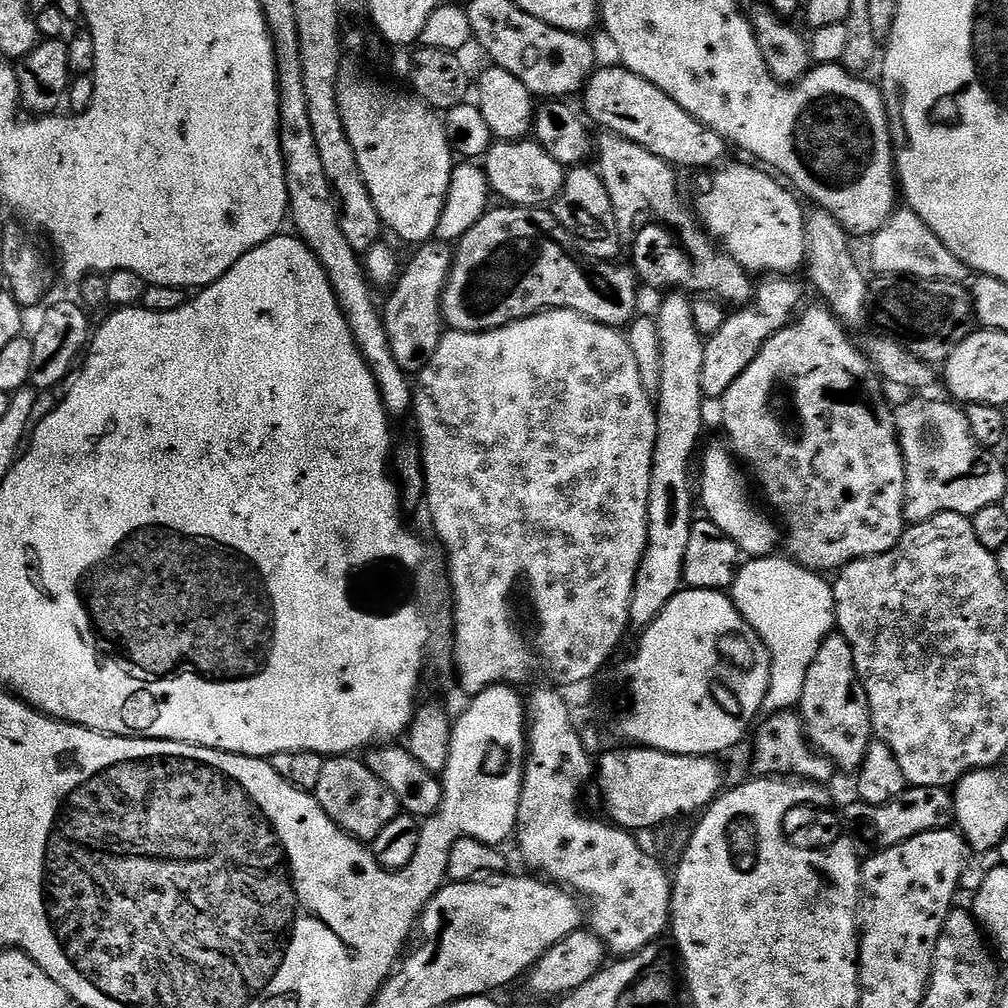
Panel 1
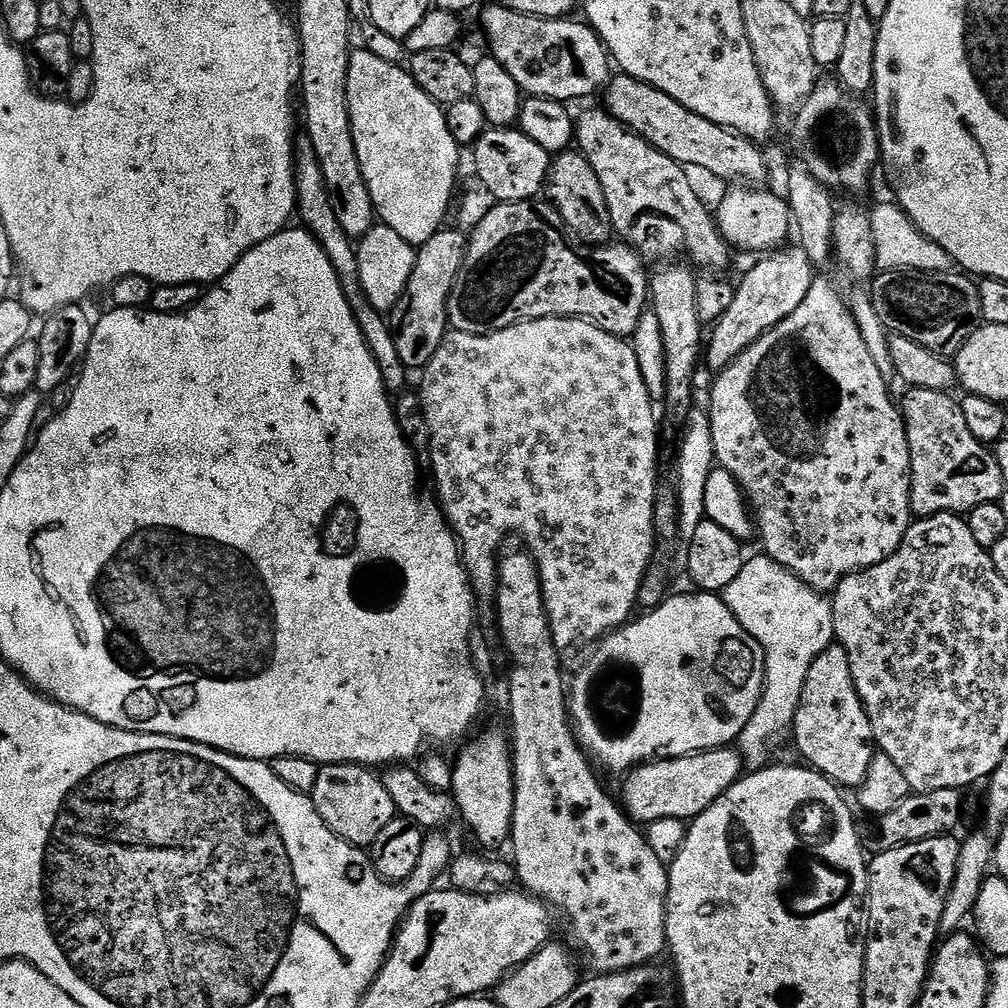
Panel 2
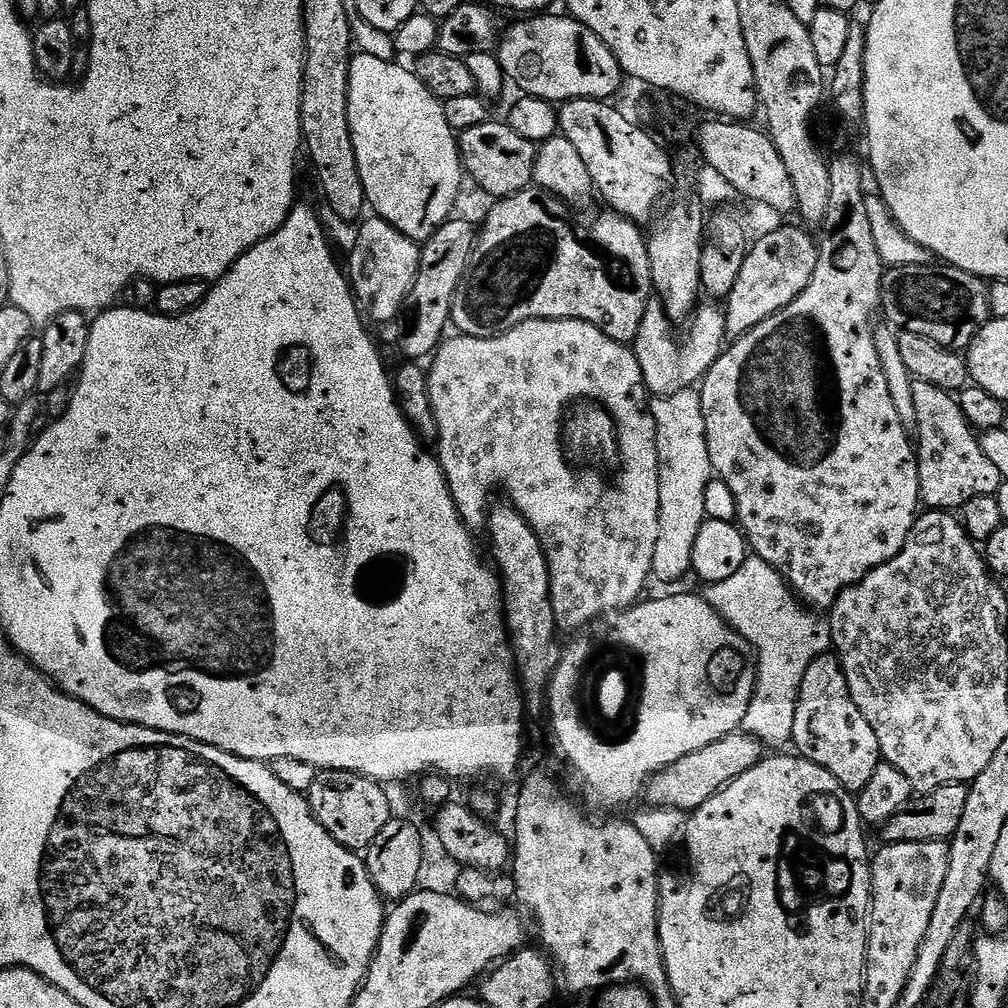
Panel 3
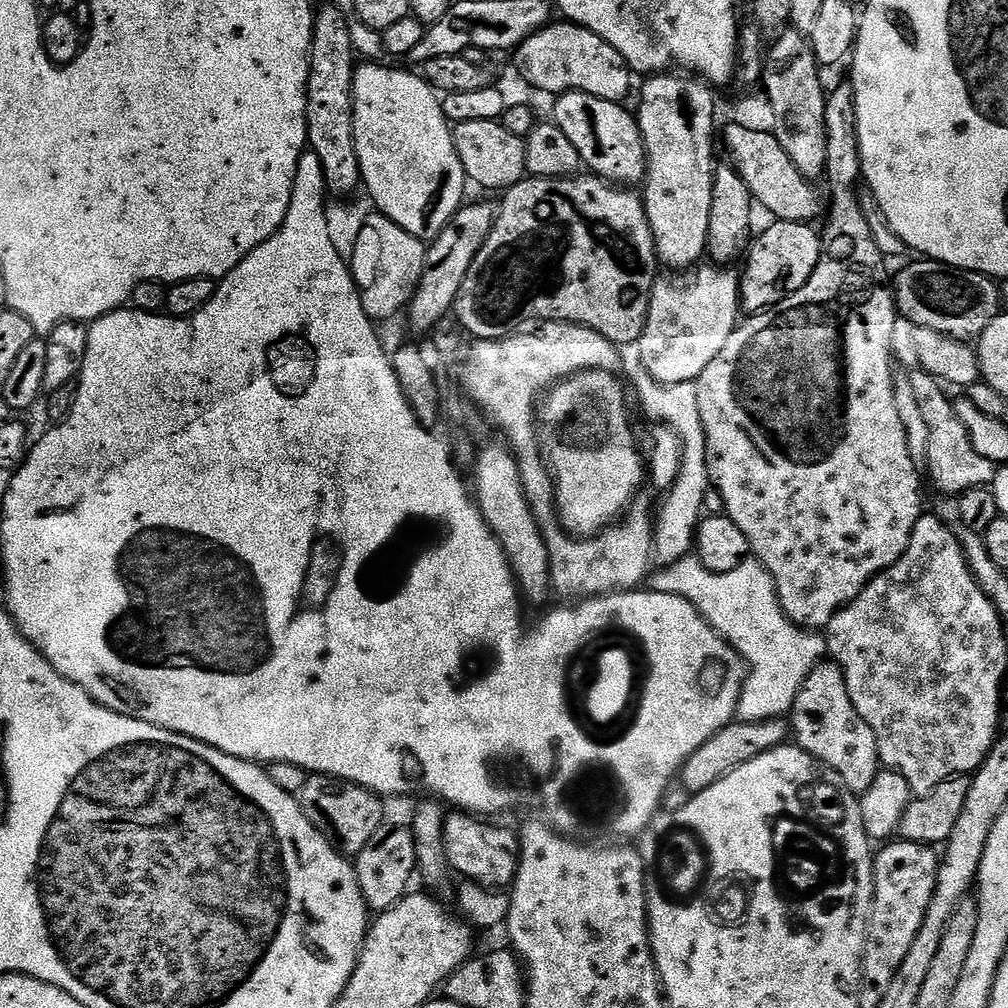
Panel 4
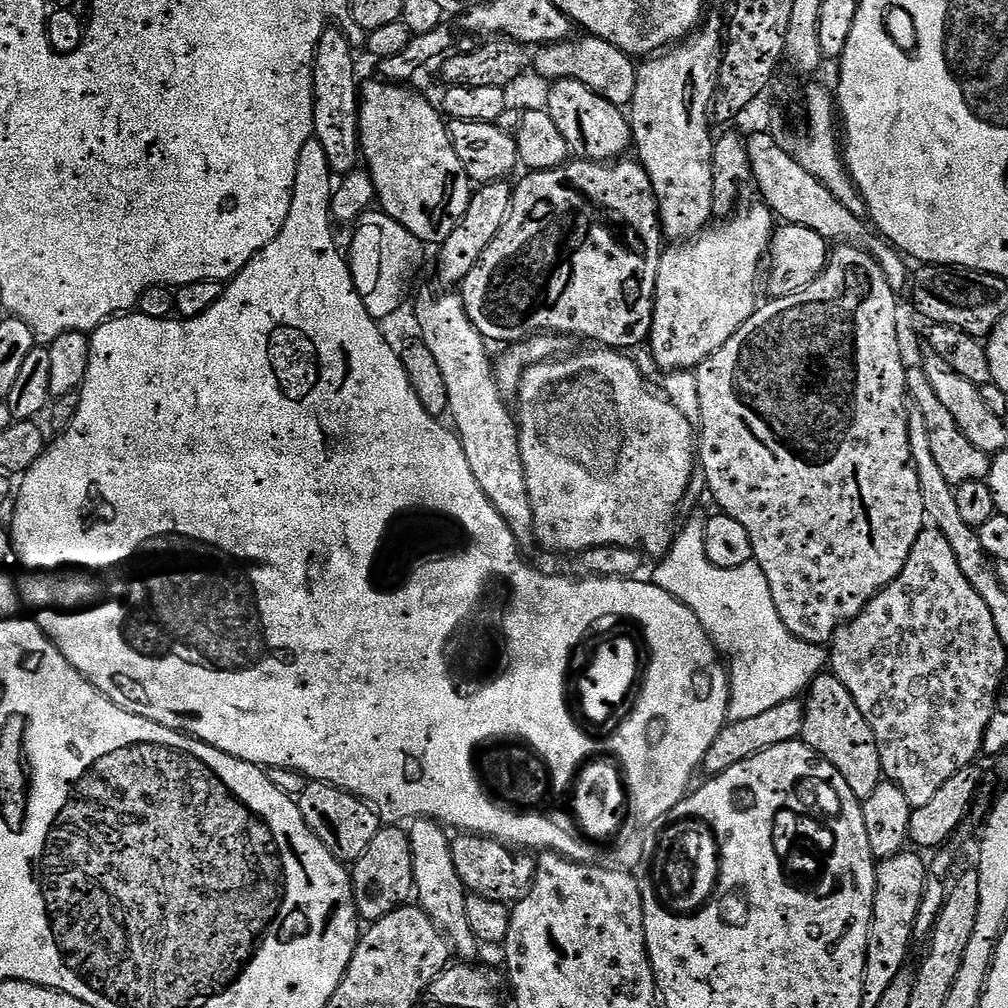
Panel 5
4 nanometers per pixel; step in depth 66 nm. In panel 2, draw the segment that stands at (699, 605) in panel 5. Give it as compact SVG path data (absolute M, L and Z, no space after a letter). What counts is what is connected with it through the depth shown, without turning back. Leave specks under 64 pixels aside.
M763 554L757 556L757 560L745 559L738 578L734 578L722 593L723 602L734 618L742 622L764 651L764 689L738 741L738 751L748 770L769 767L772 743L791 729L802 698L802 686L806 686L806 674L810 674L814 658L836 638L831 599L823 592L814 591L778 562Z

